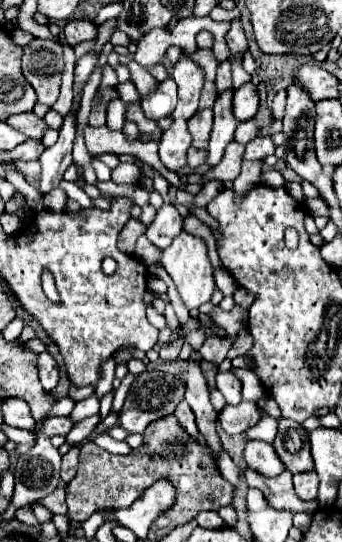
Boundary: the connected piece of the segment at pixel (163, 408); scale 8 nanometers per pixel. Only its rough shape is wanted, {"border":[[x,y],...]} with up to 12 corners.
{"border":[[159,370],[139,374],[119,426],[127,434],[169,416],[185,388]]}

